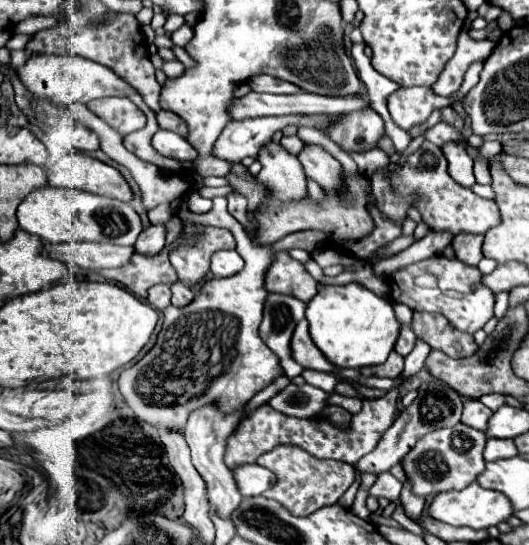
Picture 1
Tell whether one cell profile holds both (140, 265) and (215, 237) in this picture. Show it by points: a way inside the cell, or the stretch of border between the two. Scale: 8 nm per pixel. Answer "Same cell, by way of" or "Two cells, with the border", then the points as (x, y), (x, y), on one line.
Two cells, with the border (179, 281), (177, 272), (171, 265), (169, 257), (177, 248), (177, 245), (187, 244), (193, 240), (191, 233), (187, 233), (185, 230)

